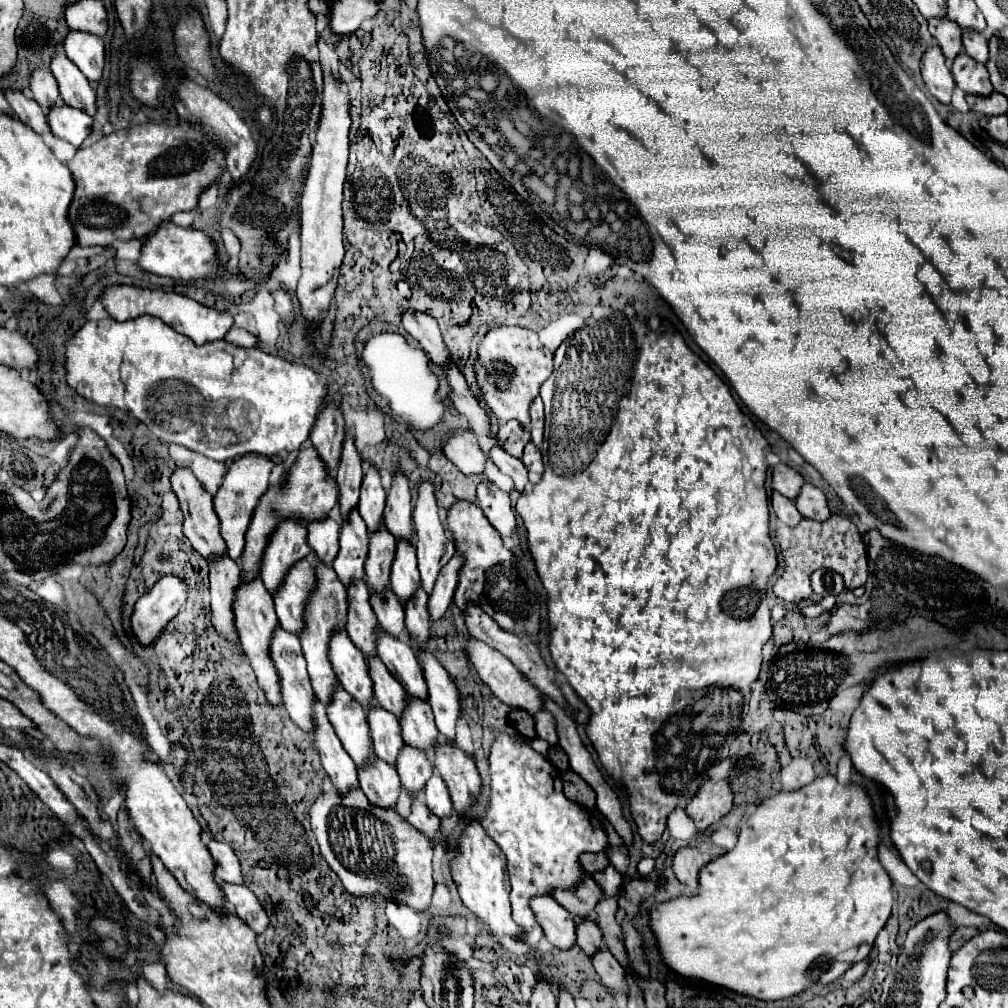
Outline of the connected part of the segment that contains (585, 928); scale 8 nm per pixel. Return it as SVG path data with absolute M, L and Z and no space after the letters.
M585 918L581 922L577 922L577 946L587 954L591 956L595 950L601 948L601 930L597 926L595 920L591 918Z

